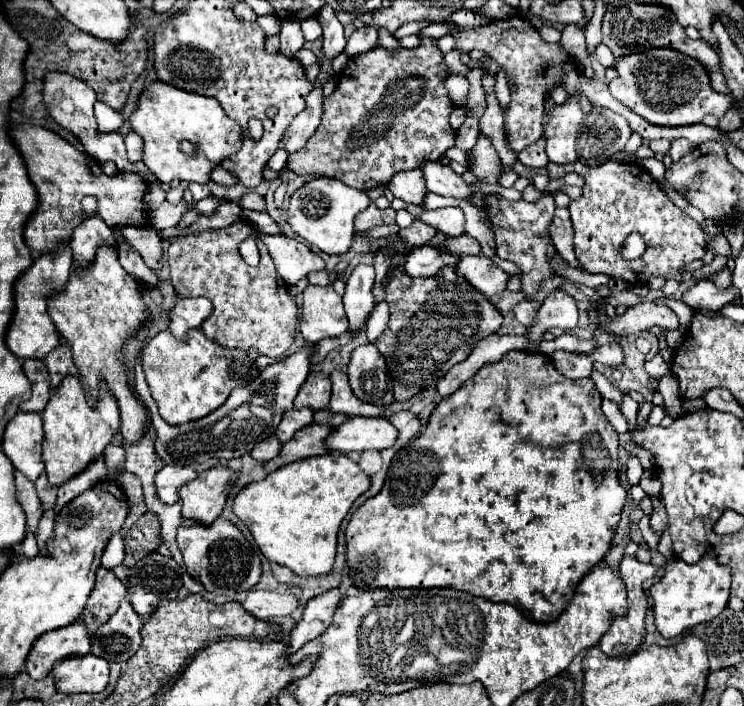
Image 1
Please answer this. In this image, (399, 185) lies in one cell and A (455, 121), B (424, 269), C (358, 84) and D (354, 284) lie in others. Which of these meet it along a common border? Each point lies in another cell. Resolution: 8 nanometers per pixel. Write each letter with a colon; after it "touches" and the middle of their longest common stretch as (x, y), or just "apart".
A: apart
B: apart
C: touches (401, 170)
D: apart

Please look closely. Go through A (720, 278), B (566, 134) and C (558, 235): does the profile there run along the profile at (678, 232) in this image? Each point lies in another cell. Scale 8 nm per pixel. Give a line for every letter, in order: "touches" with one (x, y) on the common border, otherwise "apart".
A: apart
B: touches (579, 162)
C: touches (572, 239)

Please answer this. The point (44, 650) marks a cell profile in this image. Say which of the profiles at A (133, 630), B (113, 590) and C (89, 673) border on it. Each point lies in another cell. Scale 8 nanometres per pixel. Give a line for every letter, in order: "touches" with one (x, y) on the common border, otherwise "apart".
A: touches (90, 642)
B: touches (85, 625)
C: touches (65, 658)

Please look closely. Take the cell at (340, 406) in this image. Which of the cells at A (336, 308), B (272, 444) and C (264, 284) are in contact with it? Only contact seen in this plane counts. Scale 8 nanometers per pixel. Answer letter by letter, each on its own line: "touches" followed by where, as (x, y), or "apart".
A: apart
B: apart
C: apart

